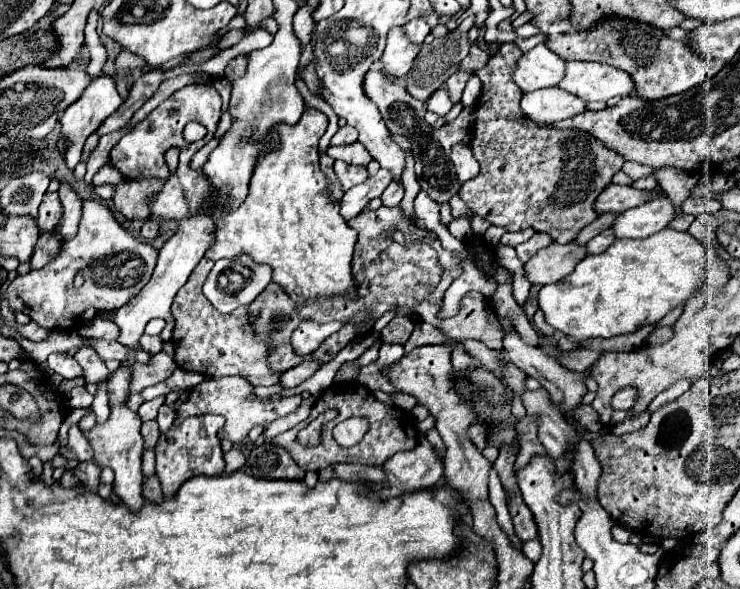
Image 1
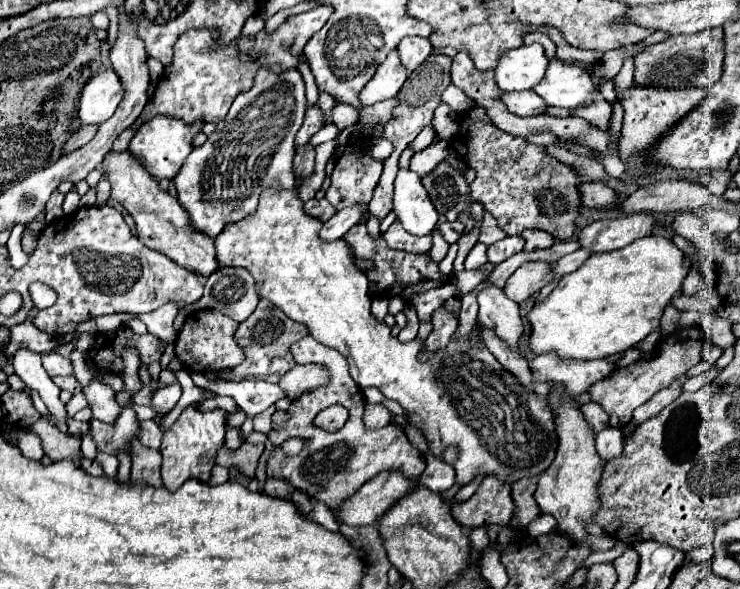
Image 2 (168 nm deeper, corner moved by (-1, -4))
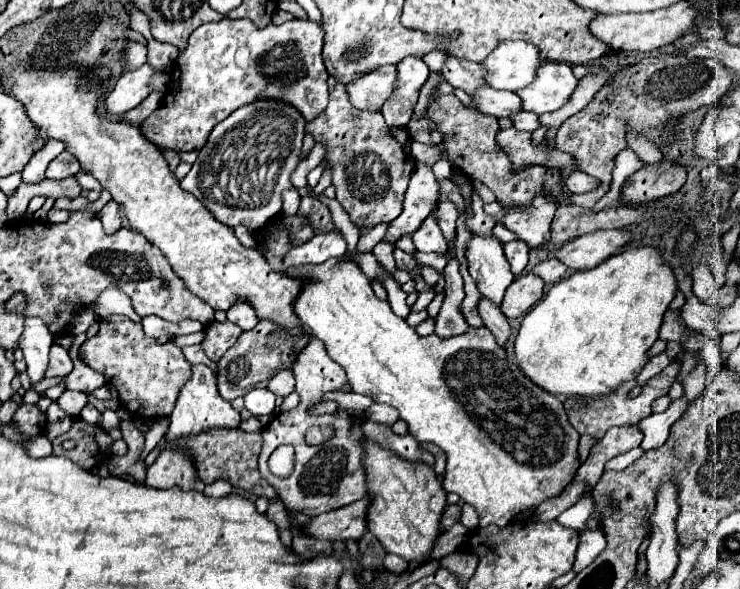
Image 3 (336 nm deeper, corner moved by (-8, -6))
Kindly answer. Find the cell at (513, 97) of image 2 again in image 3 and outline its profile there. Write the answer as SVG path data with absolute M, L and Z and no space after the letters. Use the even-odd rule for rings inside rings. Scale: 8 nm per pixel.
M485 86L479 92L475 92L473 102L483 114L491 114L495 118L513 116L523 110L523 108L519 108L519 96L515 92L495 90L491 86Z

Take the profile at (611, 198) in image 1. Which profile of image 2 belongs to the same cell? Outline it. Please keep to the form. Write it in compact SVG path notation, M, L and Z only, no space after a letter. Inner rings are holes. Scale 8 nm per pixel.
M582 182L578 186L582 204L588 206L590 210L602 210L602 208L612 208L616 206L616 192L602 182Z

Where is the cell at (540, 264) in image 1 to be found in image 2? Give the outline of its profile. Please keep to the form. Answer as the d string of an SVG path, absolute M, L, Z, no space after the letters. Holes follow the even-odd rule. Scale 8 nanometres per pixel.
M526 262L508 278L504 294L516 304L522 304L524 300L538 294L546 284L550 284L550 280L552 274L548 274L546 262Z

